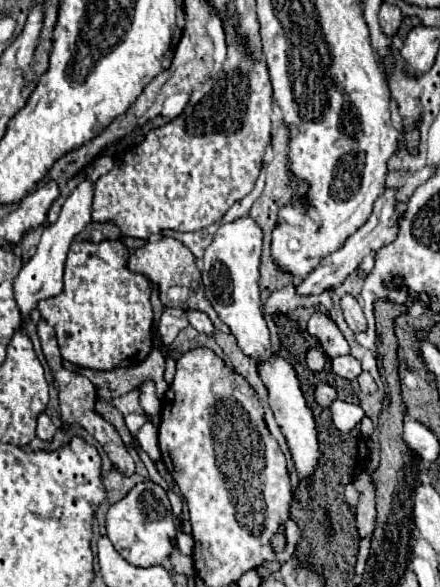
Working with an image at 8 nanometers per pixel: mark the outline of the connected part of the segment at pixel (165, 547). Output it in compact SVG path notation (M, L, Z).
M142 481L124 499L108 509L106 531L122 559L136 567L152 567L160 565L172 551L176 539L176 525L172 519L174 517L166 491L152 481Z

